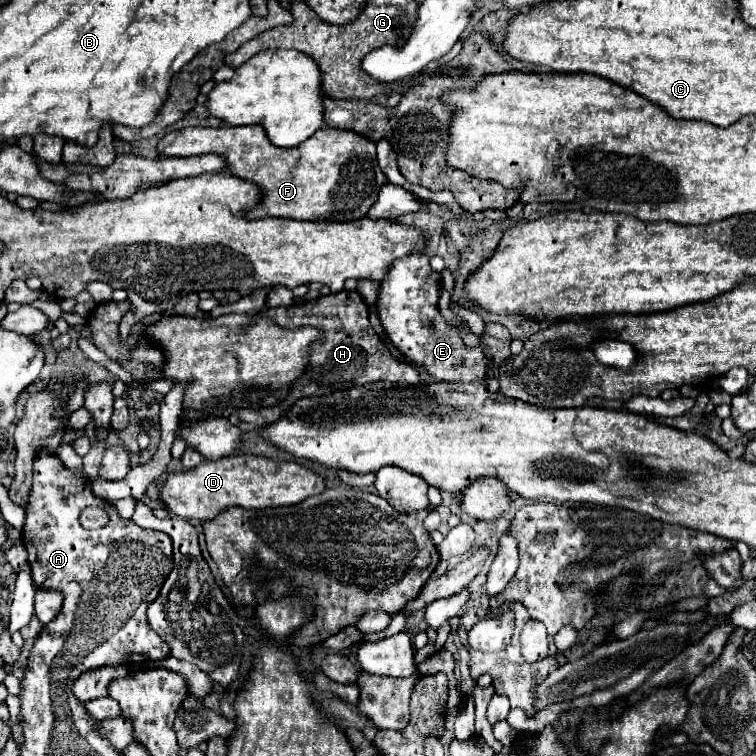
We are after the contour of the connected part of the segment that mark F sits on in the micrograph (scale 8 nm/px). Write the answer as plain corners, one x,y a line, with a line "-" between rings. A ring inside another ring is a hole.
262,125
252,127
186,127
180,131
168,133
158,143
158,153
168,157
178,155
202,155
216,153
228,161
228,169
248,181
254,181
264,191
262,203
248,213
252,219
262,217
286,217
286,219
308,219
308,221
354,221
368,215
368,209
374,205
378,191
388,183
386,175
378,167
376,161
376,143
368,141
368,137
360,137
360,133
322,127
308,141
298,147
282,149
270,143

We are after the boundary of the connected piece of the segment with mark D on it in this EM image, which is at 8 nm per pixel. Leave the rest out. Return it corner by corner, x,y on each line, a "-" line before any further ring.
228,455
216,461
202,461
196,469
168,471
160,499
170,513
184,519
214,519
230,505
244,509
266,509
296,505
326,489
322,477
294,461
276,461
256,455

